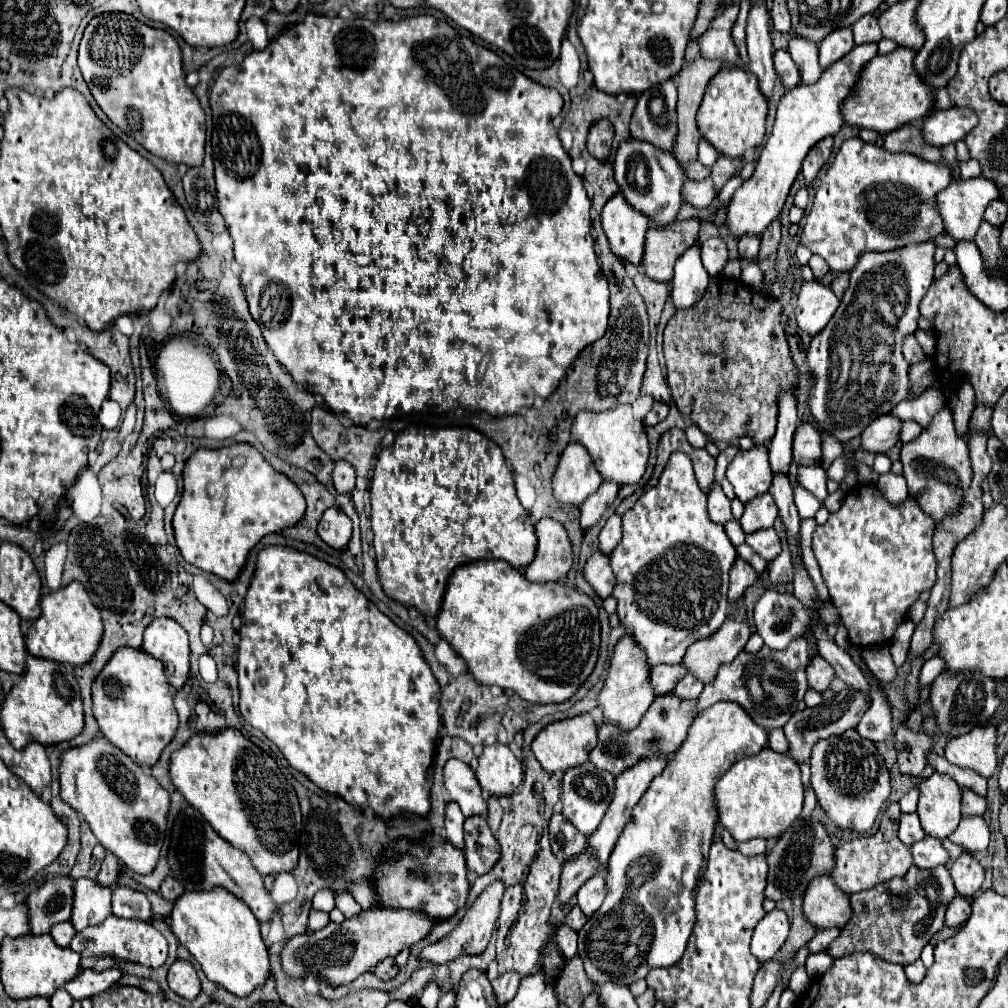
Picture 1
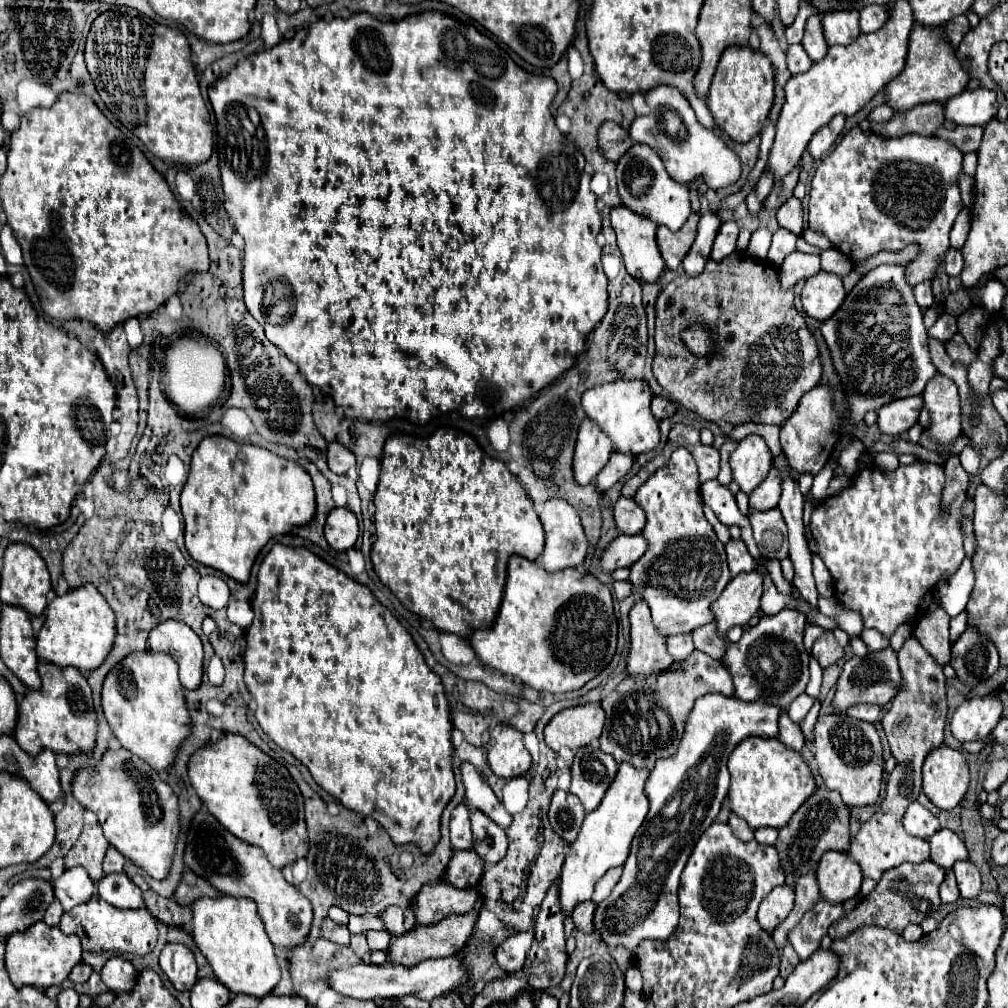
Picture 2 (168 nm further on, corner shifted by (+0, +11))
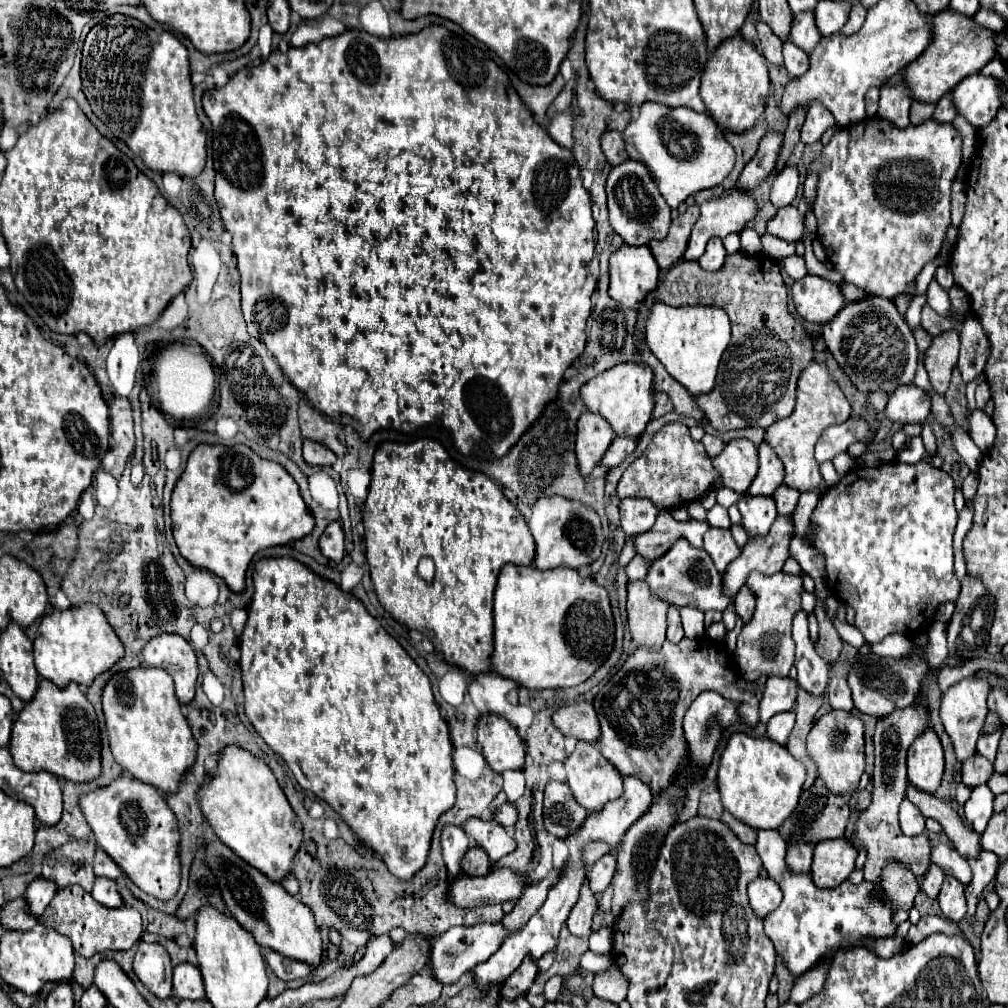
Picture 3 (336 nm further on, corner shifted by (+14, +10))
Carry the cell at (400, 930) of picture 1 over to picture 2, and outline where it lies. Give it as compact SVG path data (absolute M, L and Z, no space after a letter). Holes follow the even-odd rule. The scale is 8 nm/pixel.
M439 881L435 885L423 885L411 903L415 915L413 927L429 927L449 917L451 913L469 913L475 907L475 887L453 889L445 881Z

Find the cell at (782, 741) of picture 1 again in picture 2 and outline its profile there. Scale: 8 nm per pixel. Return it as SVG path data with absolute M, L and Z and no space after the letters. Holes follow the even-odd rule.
M781 713L779 717L779 737L777 737L785 747L793 749L793 751L801 751L803 749L803 733L799 729L797 723L793 723L789 719L787 713Z

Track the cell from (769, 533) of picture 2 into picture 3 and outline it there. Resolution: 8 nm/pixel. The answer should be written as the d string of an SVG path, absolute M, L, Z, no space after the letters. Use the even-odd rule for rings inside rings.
M745 496L737 502L743 516L743 528L749 536L761 536L769 532L773 518L777 518L775 500L771 496Z

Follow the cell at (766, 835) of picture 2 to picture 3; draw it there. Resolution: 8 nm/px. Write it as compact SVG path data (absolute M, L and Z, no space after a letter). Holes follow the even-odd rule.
M757 830L755 844L759 858L769 872L769 878L779 884L783 890L783 900L769 916L765 916L765 934L775 944L777 956L781 956L787 970L797 978L815 968L823 958L835 952L847 952L861 946L861 918L863 934L867 938L893 938L897 932L893 902L879 894L875 882L853 884L851 880L841 882L837 888L817 888L811 880L811 874L793 874L785 862L787 842L779 830ZM861 886L869 886L863 892L861 904Z

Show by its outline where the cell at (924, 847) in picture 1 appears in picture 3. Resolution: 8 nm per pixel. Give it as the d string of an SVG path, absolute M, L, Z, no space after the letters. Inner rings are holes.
M937 842L931 850L931 862L937 864L945 874L957 878L963 884L963 888L967 888L971 884L973 874L971 874L971 868L969 868L967 860L961 858L957 854L957 850L953 850L951 846L947 846L943 842Z

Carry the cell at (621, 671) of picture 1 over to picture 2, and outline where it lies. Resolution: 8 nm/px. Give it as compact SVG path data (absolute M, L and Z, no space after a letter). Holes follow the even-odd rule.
M637 601L629 613L631 621L631 647L627 655L629 677L651 677L671 667L671 655L665 649L665 637L655 633L651 615L643 601Z

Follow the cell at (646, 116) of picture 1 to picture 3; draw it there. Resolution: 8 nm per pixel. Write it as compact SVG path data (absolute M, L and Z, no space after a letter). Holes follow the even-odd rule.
M647 102L641 106L639 118L625 128L623 140L625 140L625 148L629 152L629 158L643 162L649 168L659 192L663 194L663 198L667 200L667 204L673 210L681 202L685 202L689 196L721 184L727 178L727 174L733 170L733 164L735 164L735 152L727 144L723 132L717 128L717 122L709 114L705 114L705 112L699 114L691 108L667 108L667 106L657 106L657 102Z

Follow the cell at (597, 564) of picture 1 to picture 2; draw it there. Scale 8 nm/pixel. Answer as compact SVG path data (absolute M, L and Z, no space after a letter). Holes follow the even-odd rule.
M617 535L601 553L601 569L613 573L619 567L629 567L643 555L645 543L639 535Z

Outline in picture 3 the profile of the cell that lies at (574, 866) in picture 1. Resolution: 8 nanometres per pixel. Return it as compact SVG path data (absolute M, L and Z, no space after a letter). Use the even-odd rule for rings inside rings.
M525 958L525 962L503 982L499 996L505 1000L507 998L515 1000L517 996L523 996L531 988L535 976L537 976L537 964L533 960Z

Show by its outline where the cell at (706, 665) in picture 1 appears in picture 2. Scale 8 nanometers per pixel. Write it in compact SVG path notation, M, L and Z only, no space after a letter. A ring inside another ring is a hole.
M739 573L735 579L727 583L727 589L715 601L713 623L717 625L717 635L727 641L727 631L735 625L745 627L753 615L757 615L761 601L761 585L759 573Z

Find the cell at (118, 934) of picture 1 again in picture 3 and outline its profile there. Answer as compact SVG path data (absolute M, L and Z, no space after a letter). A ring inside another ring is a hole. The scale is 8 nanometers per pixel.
M77 884L67 886L65 890L59 890L57 896L45 908L45 914L41 914L39 922L67 936L73 942L73 950L85 958L105 952L105 950L129 950L133 944L139 942L143 934L141 914L137 908L119 906L111 910L111 908L99 906L99 902L95 902L93 896Z

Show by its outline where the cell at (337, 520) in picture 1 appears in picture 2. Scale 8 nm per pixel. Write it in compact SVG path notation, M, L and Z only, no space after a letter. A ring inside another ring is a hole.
M335 507L325 521L325 539L335 551L347 551L355 545L359 535L357 517L347 507Z

